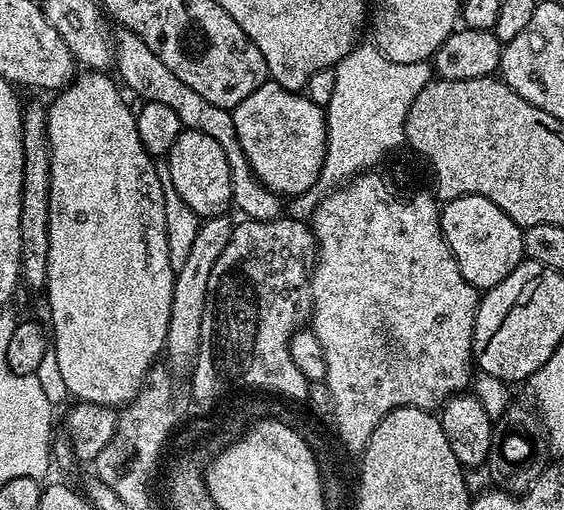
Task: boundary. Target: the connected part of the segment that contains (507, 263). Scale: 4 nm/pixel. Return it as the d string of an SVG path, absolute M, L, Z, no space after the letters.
M461 196L452 198L442 207L439 219L443 229L443 238L449 244L453 256L457 260L457 268L461 268L461 276L469 280L480 292L492 290L513 268L524 261L523 231L493 200L485 196Z

